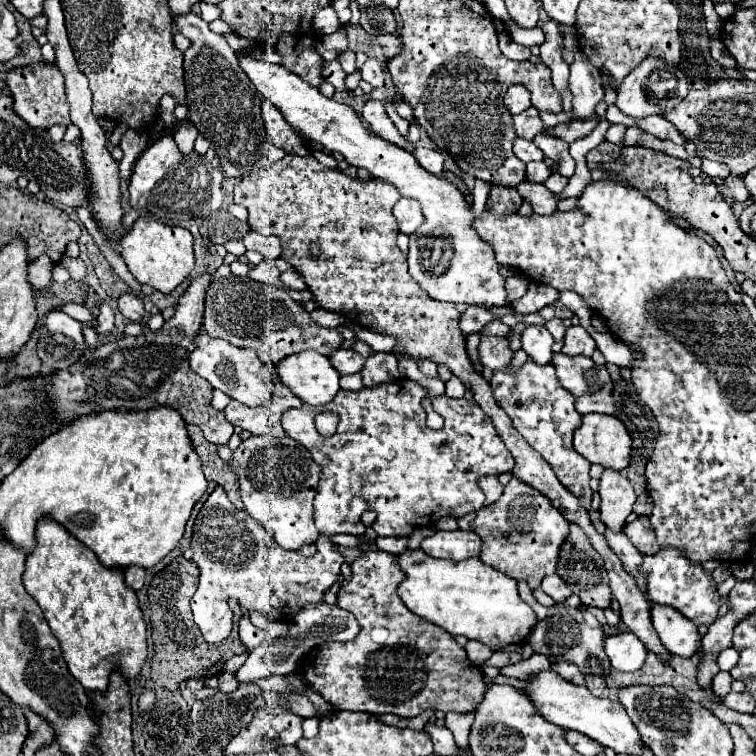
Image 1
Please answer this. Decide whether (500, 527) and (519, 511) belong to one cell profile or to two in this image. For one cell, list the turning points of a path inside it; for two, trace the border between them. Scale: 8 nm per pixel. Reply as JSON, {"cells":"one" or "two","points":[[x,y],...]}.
{"cells":"one","points":[[503,527]]}

